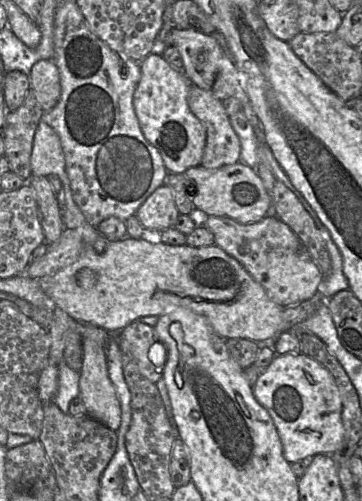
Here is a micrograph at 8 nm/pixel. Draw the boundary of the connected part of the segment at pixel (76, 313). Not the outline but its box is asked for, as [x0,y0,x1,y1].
[31,119,284,347]

